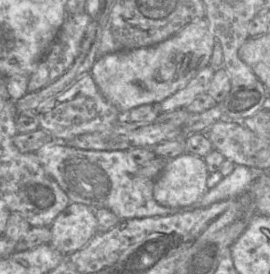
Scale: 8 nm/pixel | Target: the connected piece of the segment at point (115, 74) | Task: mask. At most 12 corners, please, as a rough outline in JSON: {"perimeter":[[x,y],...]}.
{"perimeter":[[206,18],[90,73],[124,114],[160,103],[209,65]]}

